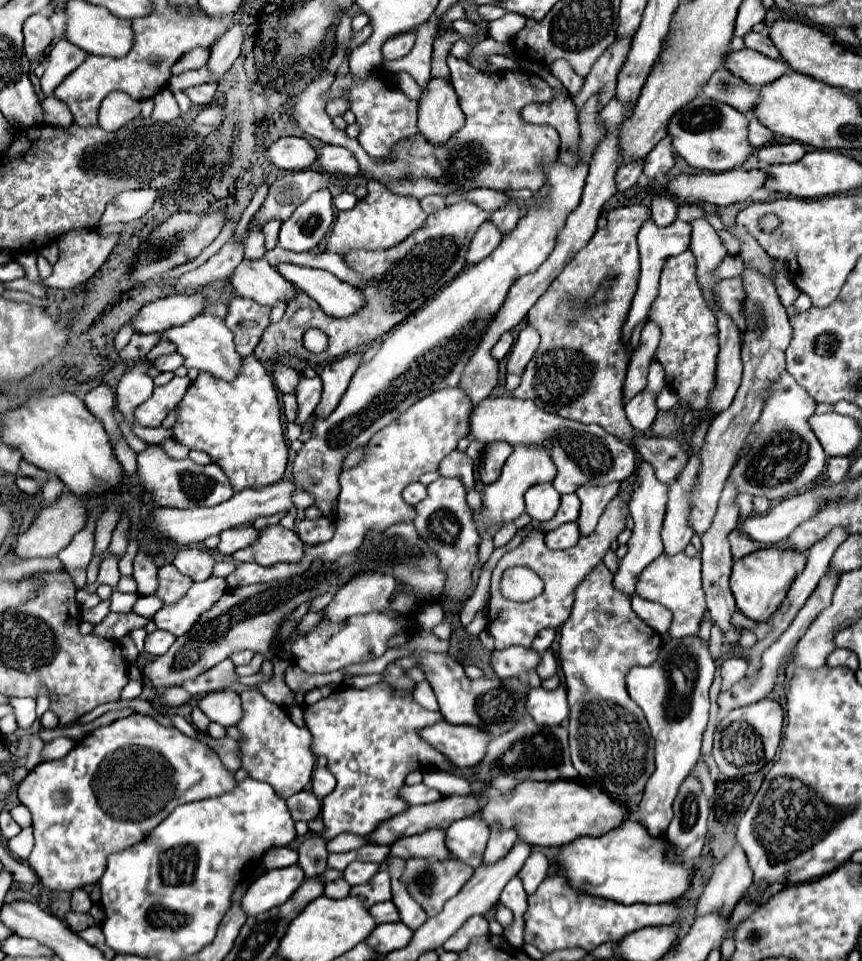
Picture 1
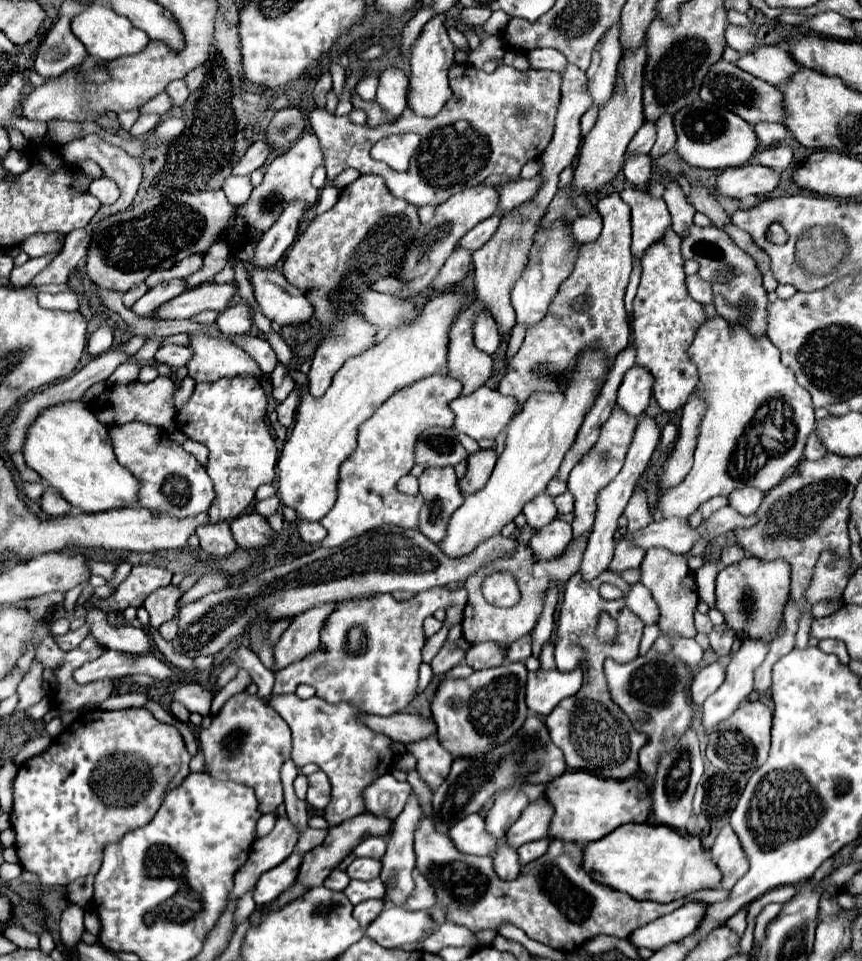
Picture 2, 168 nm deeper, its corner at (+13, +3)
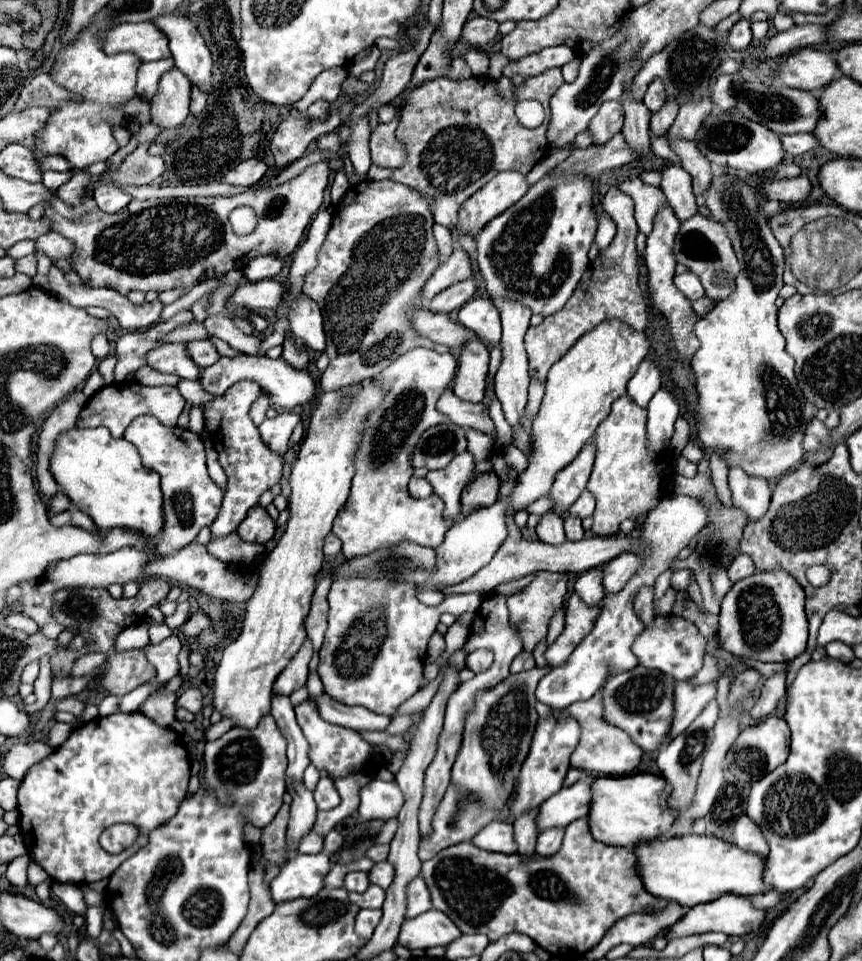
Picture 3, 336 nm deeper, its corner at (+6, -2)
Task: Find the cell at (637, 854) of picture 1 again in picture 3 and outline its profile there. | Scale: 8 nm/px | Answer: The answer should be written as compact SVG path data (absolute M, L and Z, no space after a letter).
M686 834L682 838L654 840L638 844L636 868L642 878L644 888L658 898L676 900L684 908L692 908L694 904L712 902L722 894L766 894L770 890L764 884L762 874L766 868L766 856L742 850L730 842L724 842L714 836L696 836Z

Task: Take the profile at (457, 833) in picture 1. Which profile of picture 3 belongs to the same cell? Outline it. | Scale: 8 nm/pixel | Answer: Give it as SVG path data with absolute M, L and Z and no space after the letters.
M490 822L486 828L482 828L472 842L478 848L486 848L492 852L502 852L502 854L514 854L518 850L516 840L514 840L514 828L512 824L506 822Z

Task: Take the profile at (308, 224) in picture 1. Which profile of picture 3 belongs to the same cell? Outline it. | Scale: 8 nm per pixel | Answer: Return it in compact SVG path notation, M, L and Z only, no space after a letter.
M262 256L262 258L256 258L254 262L250 262L246 268L244 268L244 276L248 282L260 282L264 278L274 278L282 268L282 262L278 262L276 256Z

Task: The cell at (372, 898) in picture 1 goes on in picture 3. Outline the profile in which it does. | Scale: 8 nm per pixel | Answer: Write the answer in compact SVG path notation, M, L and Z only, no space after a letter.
M370 886L370 890L366 890L366 894L350 894L350 902L354 902L360 908L382 908L384 904L384 890L380 886Z

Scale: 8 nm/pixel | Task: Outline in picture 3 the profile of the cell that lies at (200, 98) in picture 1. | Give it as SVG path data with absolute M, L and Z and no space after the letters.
M178 68L166 72L160 78L158 92L150 100L152 122L158 124L162 130L180 126L188 116L190 90L192 90L190 80Z

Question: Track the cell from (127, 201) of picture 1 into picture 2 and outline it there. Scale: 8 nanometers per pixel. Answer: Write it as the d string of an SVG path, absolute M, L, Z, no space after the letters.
M99 177L89 185L89 193L95 195L101 205L113 205L119 199L119 187L109 177Z

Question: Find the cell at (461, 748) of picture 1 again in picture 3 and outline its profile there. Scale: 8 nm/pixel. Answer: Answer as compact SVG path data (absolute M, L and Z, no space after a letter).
M322 692L320 696L308 696L308 700L318 708L320 716L326 722L352 728L352 730L386 730L390 724L388 716L374 714L362 706L346 706L342 702L336 702L332 696Z

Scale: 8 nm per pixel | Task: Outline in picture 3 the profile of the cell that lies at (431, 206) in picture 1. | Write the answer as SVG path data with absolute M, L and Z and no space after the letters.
M436 224L434 226L434 236L436 236L436 242L438 242L438 250L444 258L448 258L452 252L454 252L454 246L452 246L452 236L450 236L450 230Z

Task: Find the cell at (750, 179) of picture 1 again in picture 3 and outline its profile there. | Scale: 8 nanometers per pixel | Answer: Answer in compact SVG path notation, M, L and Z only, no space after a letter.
M804 174L792 180L772 180L772 182L762 180L760 186L768 200L778 202L804 202L812 190L812 184Z

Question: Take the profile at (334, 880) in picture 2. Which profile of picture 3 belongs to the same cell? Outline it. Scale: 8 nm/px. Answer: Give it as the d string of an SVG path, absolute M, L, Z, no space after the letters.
M348 872L344 878L344 888L348 892L366 892L368 886L370 886L368 872Z

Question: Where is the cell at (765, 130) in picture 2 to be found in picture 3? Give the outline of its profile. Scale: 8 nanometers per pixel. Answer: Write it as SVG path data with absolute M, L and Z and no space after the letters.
M792 134L792 136L782 136L782 146L790 156L800 156L812 148L818 146L818 140L814 134Z

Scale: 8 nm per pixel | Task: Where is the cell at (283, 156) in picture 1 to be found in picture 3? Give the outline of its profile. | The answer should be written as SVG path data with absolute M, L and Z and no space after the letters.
M246 160L246 162L240 162L234 170L228 170L224 176L222 176L222 182L224 184L230 184L230 186L240 186L240 188L250 188L254 184L258 184L262 180L262 176L266 174L268 166L262 162L262 160Z

